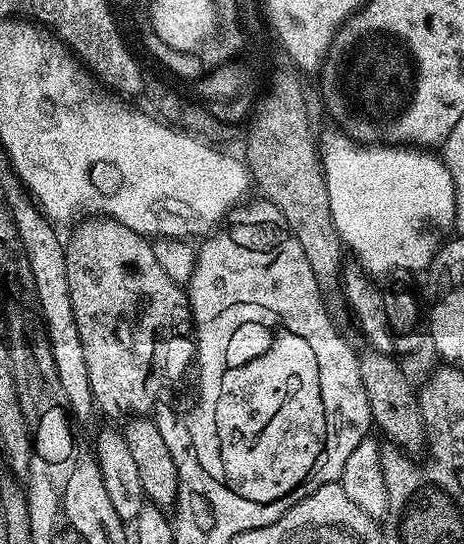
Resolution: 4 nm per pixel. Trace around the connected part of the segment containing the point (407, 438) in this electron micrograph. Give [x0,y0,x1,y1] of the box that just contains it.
[359,352,427,456]

